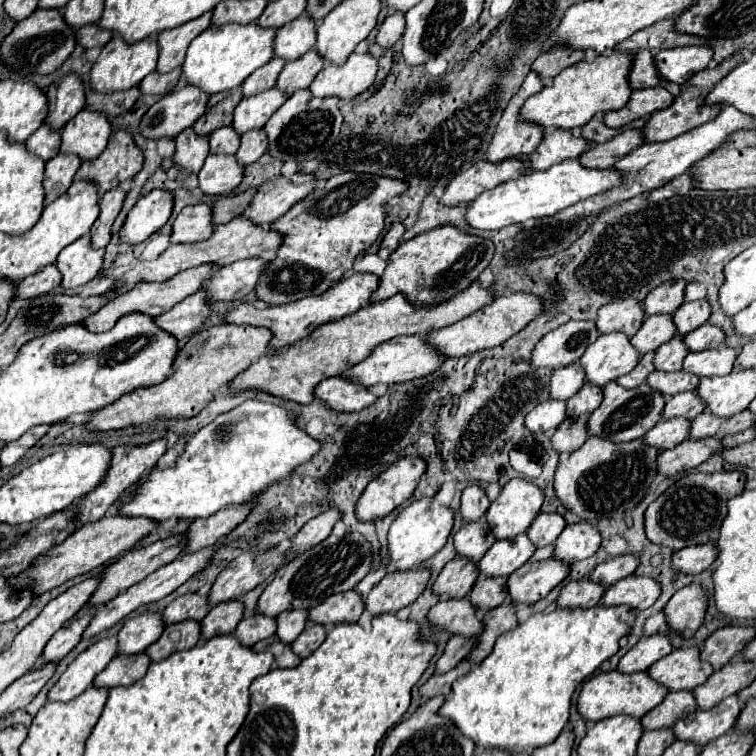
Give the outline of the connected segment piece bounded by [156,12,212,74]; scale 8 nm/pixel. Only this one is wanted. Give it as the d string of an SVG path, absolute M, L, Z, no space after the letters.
M206 12L194 18L190 24L182 24L178 28L172 28L170 32L162 32L162 36L158 36L160 58L156 70L164 74L180 66L186 56L186 48L198 34L202 34L210 26L210 20L212 20L212 12Z

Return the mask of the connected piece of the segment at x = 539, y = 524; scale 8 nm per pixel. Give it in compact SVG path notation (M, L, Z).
M542 512L542 514L536 516L536 520L532 522L532 526L528 528L528 536L530 536L530 540L538 548L542 548L546 544L552 544L560 536L560 532L564 530L564 526L566 526L566 522L564 522L564 518L560 514L556 514L556 512L544 514Z

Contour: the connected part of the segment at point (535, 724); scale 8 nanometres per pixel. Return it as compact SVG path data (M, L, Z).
M598 604L594 608L560 608L554 612L532 614L518 628L498 636L492 654L452 684L452 694L440 708L440 716L452 718L464 736L484 748L502 748L516 754L526 748L538 748L554 742L570 718L570 704L578 684L592 676L604 660L612 658L620 648L620 638L628 636L632 630L630 624L622 622L622 614L630 610L630 606Z

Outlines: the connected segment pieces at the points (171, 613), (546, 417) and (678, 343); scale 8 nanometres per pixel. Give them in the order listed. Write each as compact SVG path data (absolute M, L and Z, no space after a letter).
M184 594L166 606L164 620L166 620L166 624L174 624L174 622L182 622L182 620L198 620L200 622L210 608L212 606L208 602L208 596Z
M546 400L538 404L528 416L526 416L526 428L530 432L546 432L550 434L560 426L560 422L566 420L566 402L560 400Z
M676 334L670 342L662 344L656 350L654 366L656 366L656 370L662 370L662 372L676 372L682 368L682 360L688 356L688 352L690 350L684 344L684 336Z

